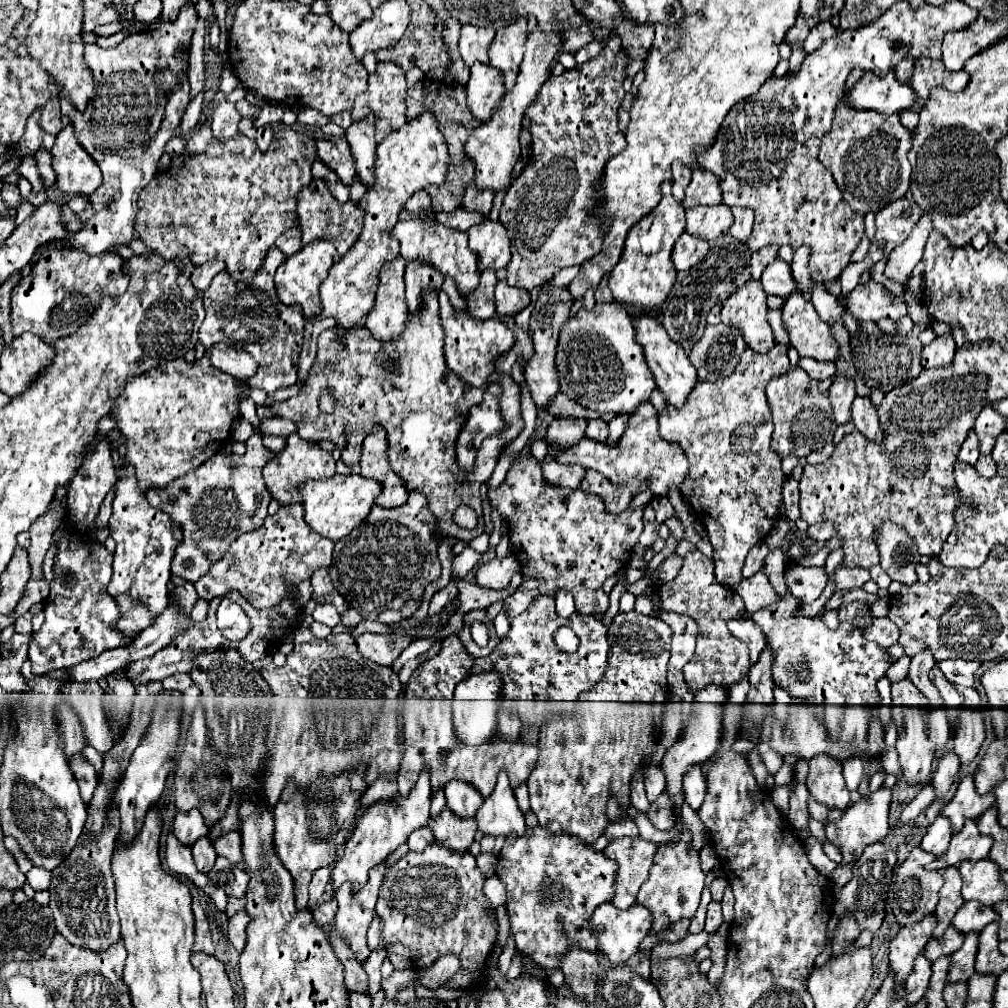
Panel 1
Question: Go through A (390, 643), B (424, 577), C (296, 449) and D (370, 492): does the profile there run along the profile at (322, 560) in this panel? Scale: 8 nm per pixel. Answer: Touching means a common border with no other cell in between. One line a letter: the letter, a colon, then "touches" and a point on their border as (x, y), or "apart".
A: apart
B: touches (332, 555)
C: touches (291, 503)
D: touches (312, 528)

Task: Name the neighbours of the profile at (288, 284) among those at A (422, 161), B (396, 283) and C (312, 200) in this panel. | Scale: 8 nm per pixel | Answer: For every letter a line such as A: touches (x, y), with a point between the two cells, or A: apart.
A: touches (319, 287)
B: apart
C: touches (329, 240)

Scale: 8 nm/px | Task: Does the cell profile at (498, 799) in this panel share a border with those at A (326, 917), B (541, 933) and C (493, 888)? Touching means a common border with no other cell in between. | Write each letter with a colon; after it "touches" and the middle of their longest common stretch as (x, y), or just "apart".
A: apart
B: touches (517, 835)
C: apart

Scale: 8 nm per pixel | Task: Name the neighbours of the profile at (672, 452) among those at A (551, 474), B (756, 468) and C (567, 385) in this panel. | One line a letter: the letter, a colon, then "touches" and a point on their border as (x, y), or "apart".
A: touches (569, 464)
B: touches (677, 444)
C: touches (638, 406)

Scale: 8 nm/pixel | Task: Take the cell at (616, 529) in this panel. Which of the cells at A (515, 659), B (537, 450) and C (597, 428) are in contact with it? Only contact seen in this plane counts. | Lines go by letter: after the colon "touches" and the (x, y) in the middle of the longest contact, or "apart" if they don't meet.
A: touches (530, 604)
B: touches (533, 459)
C: apart

